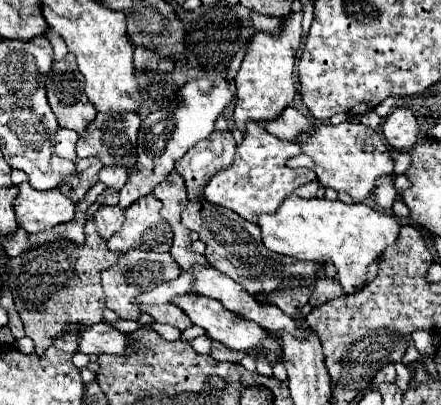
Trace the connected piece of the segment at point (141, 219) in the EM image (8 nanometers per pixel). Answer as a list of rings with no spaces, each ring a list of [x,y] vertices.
[[[155,195],[139,197],[129,209],[125,209],[125,223],[107,239],[107,247],[117,254],[129,249],[169,251],[173,231],[159,213],[161,205],[163,203]]]

